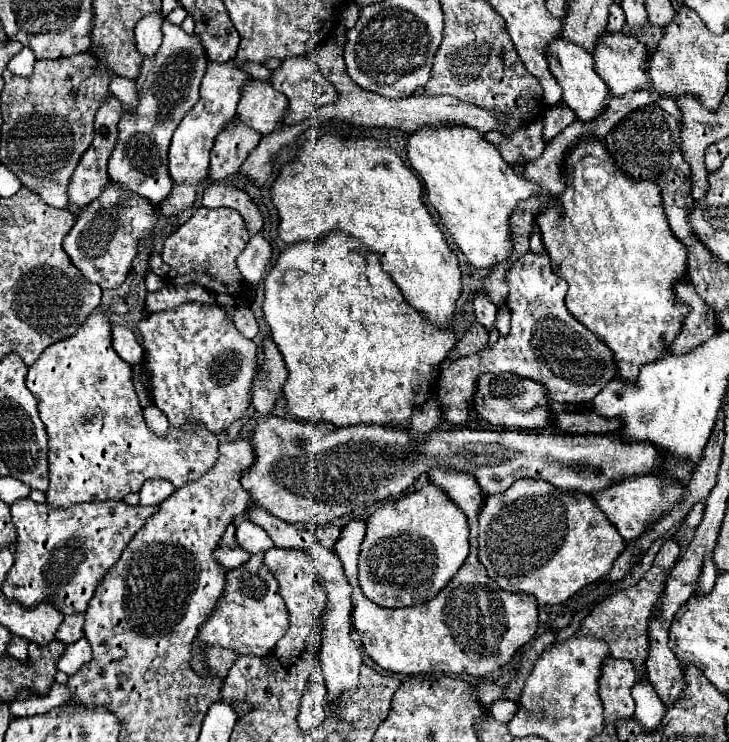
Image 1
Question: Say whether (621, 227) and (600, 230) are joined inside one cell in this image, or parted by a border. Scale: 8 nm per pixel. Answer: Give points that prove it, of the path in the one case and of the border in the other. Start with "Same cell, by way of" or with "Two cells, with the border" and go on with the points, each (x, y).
Same cell, by way of (601, 228)

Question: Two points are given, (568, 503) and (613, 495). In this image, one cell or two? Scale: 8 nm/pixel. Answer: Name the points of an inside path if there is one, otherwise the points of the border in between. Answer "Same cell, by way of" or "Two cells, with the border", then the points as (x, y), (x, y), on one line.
Two cells, with the border (590, 495), (594, 504), (598, 506), (599, 511), (602, 511), (603, 515), (607, 516), (612, 526), (616, 528), (618, 534), (627, 543)

